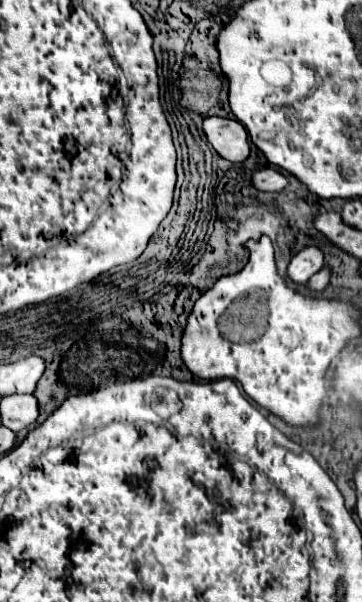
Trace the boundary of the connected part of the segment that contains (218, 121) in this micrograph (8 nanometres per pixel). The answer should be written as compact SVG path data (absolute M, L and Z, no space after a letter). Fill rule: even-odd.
M207 117L203 121L203 131L215 151L233 163L245 161L251 153L251 143L245 127L235 119Z

